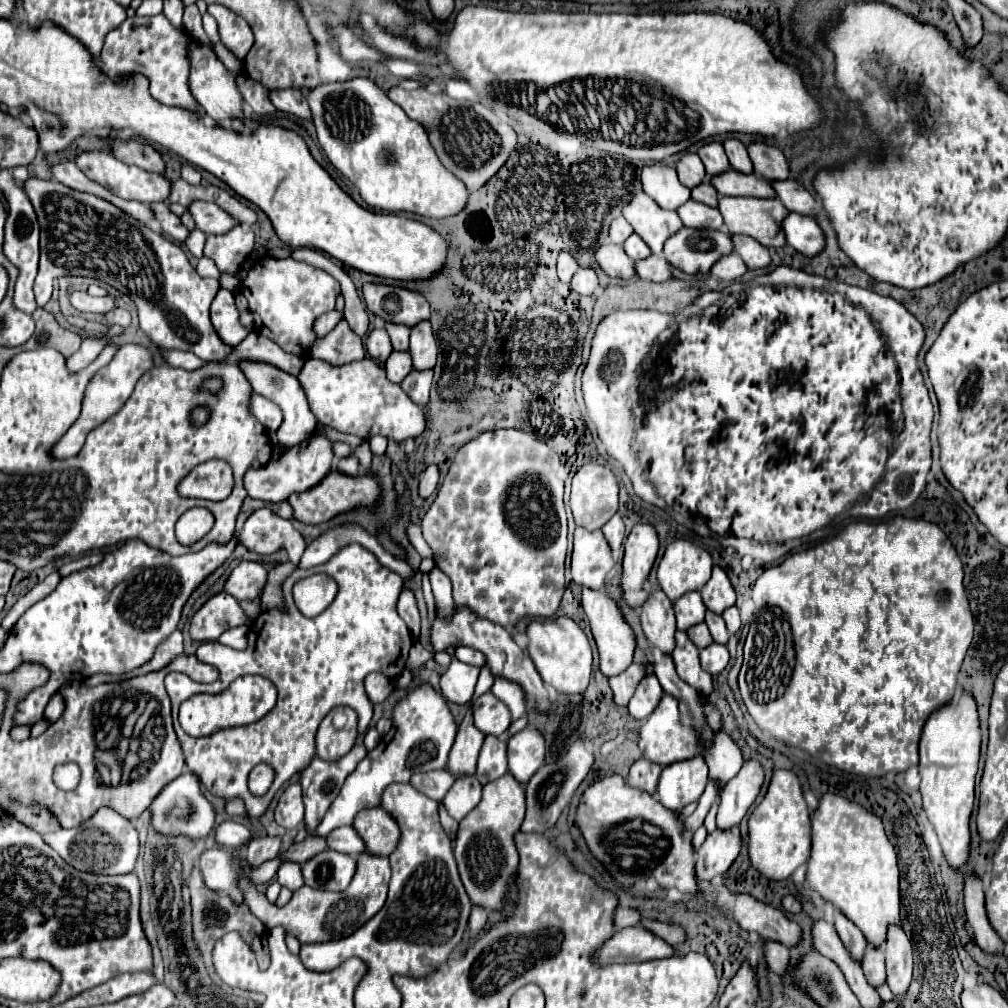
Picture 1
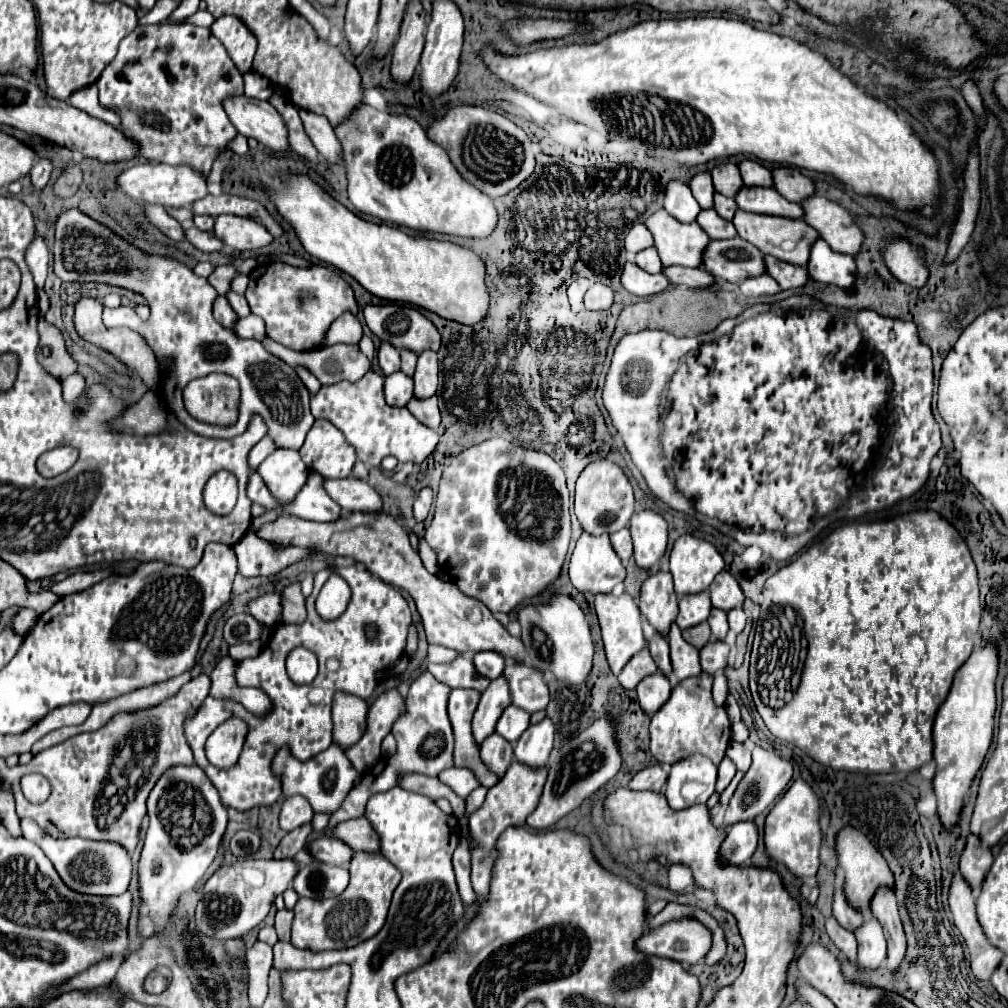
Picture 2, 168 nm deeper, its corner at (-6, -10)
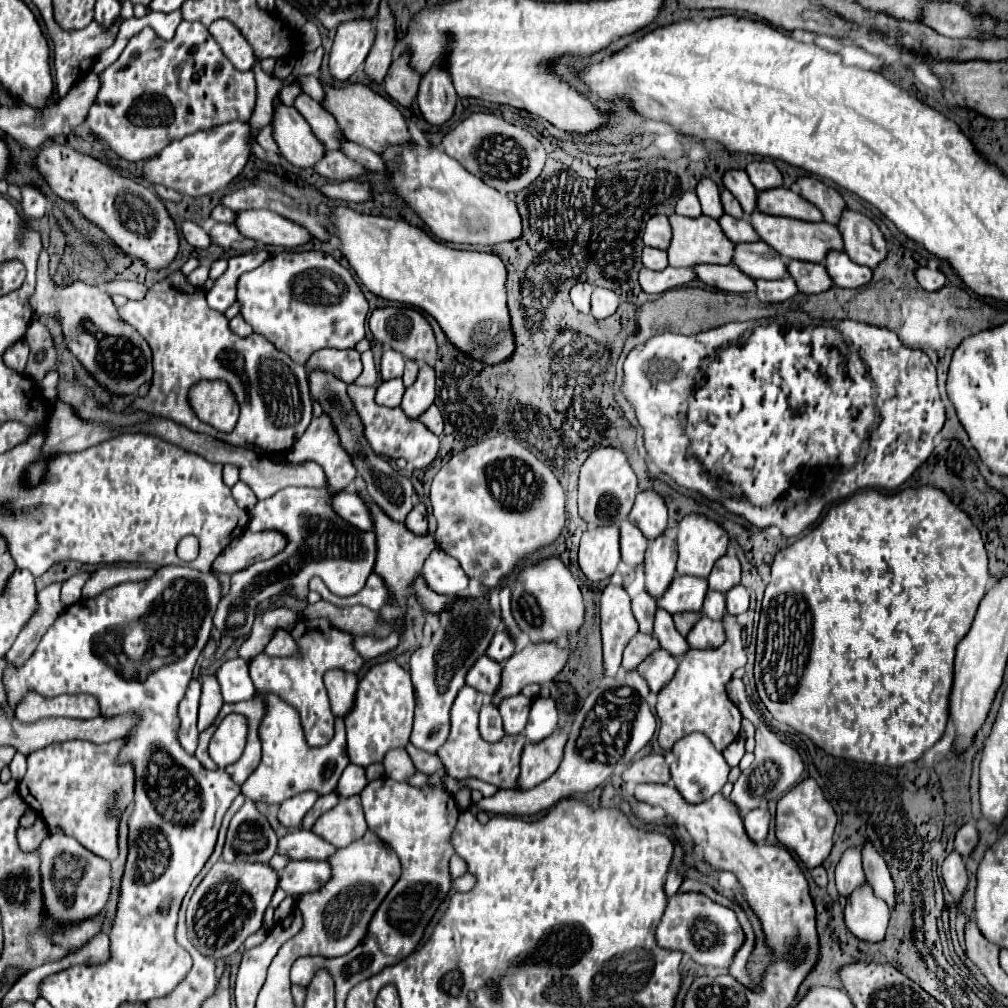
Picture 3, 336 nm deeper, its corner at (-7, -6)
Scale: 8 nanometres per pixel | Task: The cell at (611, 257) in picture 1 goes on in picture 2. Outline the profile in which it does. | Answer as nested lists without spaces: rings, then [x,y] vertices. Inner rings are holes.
[[[634,262],[624,264],[622,274],[620,274],[620,282],[630,294],[640,296],[640,298],[654,296],[670,286],[670,282],[666,280],[664,274],[648,274],[640,266],[636,266]]]

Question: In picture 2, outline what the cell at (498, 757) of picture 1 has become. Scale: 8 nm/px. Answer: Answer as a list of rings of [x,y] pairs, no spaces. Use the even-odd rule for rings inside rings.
[[[492,734],[482,742],[480,756],[482,762],[486,762],[486,768],[490,768],[490,772],[496,772],[494,776],[502,778],[514,760],[514,750],[502,736]]]

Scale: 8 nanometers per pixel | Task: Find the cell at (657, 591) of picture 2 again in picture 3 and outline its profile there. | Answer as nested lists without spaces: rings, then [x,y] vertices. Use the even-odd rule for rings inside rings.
[[[665,532],[663,536],[649,542],[645,552],[645,578],[647,578],[647,592],[655,598],[663,596],[667,586],[675,576],[675,562],[677,562],[677,544]]]

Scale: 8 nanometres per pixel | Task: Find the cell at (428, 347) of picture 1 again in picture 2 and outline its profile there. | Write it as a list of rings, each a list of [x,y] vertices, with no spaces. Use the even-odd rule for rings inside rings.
[[[426,350],[418,354],[418,364],[414,372],[414,396],[418,398],[432,396],[438,388],[438,374],[440,374],[440,364],[436,352]]]

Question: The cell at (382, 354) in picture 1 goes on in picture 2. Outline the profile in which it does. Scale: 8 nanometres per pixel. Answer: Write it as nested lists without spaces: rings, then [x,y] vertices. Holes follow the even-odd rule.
[[[382,342],[378,348],[378,366],[382,368],[382,372],[388,376],[392,372],[400,370],[400,352],[392,346]]]

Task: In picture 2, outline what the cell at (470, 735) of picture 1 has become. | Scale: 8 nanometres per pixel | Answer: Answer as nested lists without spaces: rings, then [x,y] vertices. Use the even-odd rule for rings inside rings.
[[[500,676],[490,682],[490,686],[482,694],[480,704],[472,718],[472,732],[474,732],[474,740],[478,746],[482,744],[482,740],[486,740],[486,736],[490,736],[494,732],[496,720],[500,718],[502,710],[508,704],[510,704],[508,684],[506,684],[506,678]]]

